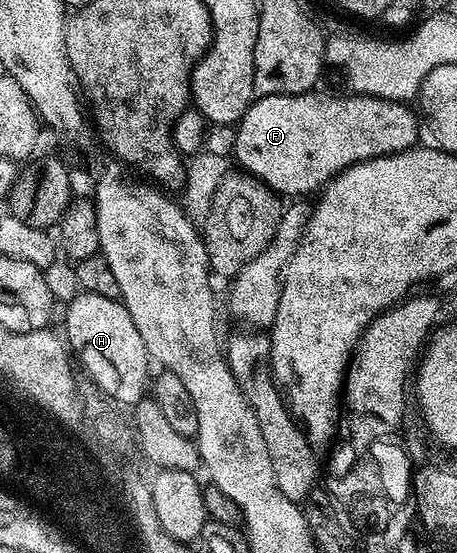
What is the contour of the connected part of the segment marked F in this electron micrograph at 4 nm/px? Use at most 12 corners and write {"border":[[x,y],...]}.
{"border":[[281,93],[236,125],[233,160],[298,199],[415,148],[409,104]]}

